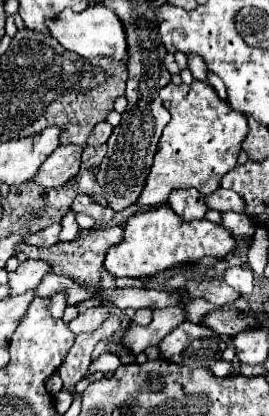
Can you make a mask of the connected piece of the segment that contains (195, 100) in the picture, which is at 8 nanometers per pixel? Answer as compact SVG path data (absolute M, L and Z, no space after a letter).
M193 81L191 85L165 85L159 91L163 105L171 113L171 121L163 129L157 153L145 187L137 199L139 207L155 209L167 205L173 189L195 187L201 195L211 195L219 187L219 179L237 165L241 143L249 131L247 117L233 111L227 101L219 99L209 83Z

